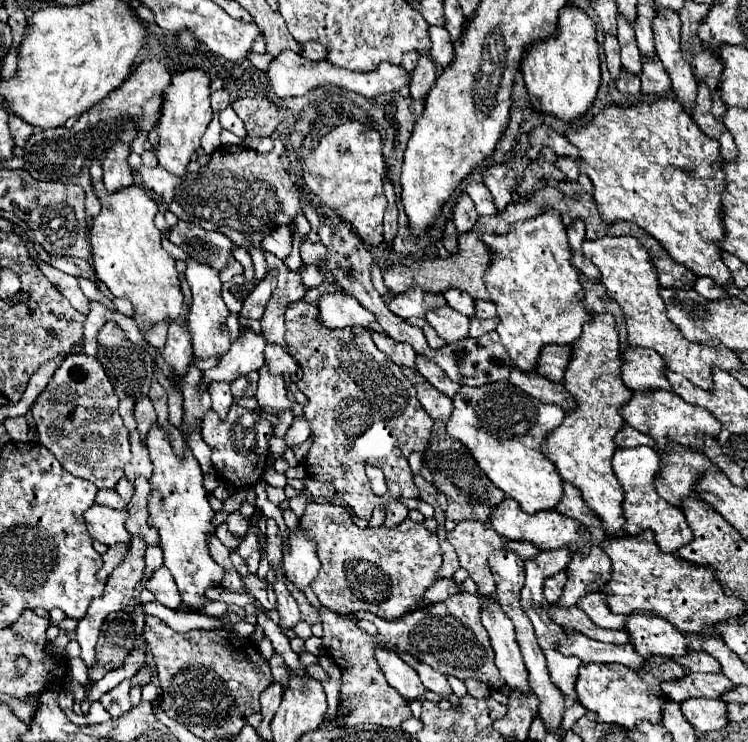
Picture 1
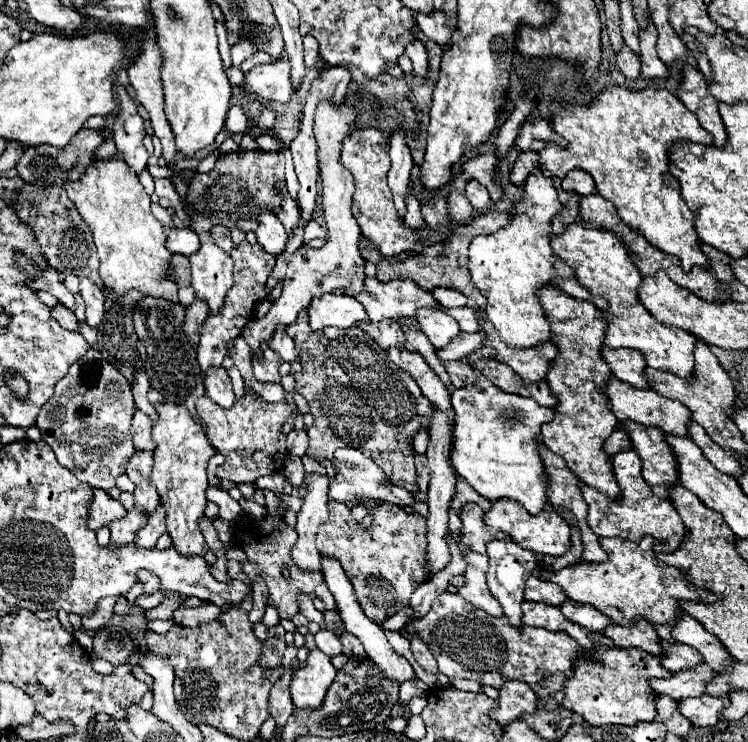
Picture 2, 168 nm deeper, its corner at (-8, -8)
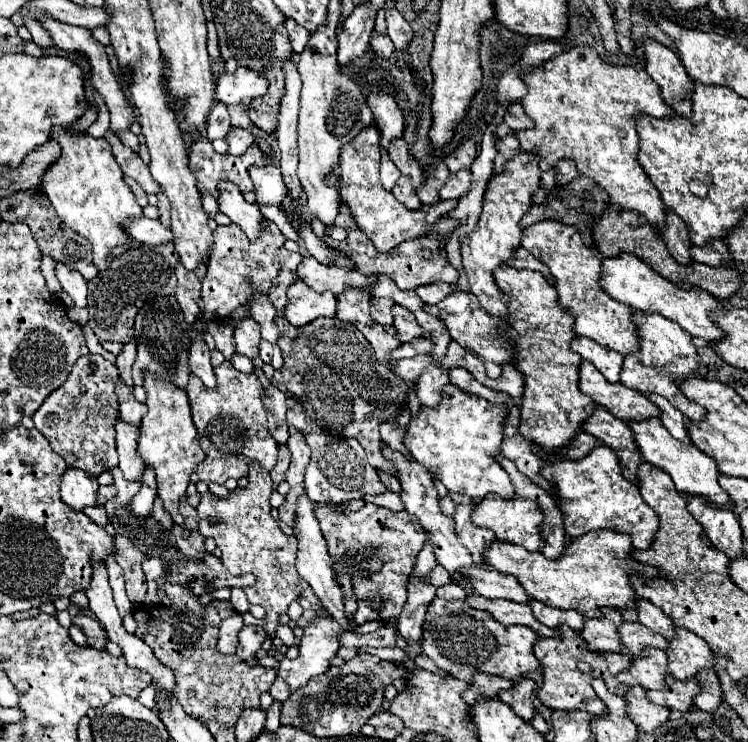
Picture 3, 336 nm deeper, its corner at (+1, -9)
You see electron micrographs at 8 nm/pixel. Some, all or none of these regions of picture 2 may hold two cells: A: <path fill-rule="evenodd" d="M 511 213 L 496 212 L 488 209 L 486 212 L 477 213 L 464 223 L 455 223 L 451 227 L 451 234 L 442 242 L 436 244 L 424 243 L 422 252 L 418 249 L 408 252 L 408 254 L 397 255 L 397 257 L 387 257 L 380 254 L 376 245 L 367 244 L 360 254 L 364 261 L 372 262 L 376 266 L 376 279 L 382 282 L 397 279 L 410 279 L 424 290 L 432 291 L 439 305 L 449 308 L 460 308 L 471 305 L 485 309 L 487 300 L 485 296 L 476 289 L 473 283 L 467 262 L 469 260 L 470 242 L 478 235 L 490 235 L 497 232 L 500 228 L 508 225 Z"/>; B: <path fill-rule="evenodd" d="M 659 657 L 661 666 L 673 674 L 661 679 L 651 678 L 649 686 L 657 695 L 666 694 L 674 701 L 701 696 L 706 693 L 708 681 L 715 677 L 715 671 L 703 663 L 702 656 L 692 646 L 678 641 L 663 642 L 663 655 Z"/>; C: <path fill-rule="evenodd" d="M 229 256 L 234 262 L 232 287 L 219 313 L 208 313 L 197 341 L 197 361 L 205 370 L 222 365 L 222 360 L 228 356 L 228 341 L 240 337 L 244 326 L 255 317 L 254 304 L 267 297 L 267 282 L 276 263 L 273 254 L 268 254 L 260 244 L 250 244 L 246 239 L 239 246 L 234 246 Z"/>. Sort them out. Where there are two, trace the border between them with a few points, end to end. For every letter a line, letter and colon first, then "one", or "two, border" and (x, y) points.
A: two, border (430, 290), (439, 286), (449, 287), (460, 291), (470, 303)
B: two, border (702, 663), (694, 664), (673, 673)
C: one

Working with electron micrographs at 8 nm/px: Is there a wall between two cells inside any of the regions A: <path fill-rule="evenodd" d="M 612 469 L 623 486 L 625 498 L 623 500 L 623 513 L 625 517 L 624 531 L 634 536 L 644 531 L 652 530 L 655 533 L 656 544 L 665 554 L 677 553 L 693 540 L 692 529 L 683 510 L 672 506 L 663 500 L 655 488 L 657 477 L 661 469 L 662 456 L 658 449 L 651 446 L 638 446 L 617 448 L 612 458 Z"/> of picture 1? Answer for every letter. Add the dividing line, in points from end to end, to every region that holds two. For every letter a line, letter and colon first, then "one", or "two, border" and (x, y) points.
A: one

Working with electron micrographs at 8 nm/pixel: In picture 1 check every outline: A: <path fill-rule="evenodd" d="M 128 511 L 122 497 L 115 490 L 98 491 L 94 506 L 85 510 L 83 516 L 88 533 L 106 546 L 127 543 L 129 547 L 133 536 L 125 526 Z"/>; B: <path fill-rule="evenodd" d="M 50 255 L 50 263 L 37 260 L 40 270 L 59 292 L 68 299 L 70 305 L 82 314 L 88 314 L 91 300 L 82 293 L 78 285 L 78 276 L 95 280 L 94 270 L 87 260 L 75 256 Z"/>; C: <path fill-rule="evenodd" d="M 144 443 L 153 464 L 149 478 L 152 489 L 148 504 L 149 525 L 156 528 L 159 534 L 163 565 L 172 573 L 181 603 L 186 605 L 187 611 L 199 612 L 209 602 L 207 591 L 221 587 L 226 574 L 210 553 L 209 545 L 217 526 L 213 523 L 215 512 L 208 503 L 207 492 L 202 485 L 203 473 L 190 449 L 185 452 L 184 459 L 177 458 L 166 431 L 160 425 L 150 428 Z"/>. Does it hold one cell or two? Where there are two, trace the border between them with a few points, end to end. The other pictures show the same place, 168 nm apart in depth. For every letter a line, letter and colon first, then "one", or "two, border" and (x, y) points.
A: two, border (95, 503), (105, 505), (111, 509), (125, 508)
B: two, border (49, 264), (63, 271), (76, 277)
C: one

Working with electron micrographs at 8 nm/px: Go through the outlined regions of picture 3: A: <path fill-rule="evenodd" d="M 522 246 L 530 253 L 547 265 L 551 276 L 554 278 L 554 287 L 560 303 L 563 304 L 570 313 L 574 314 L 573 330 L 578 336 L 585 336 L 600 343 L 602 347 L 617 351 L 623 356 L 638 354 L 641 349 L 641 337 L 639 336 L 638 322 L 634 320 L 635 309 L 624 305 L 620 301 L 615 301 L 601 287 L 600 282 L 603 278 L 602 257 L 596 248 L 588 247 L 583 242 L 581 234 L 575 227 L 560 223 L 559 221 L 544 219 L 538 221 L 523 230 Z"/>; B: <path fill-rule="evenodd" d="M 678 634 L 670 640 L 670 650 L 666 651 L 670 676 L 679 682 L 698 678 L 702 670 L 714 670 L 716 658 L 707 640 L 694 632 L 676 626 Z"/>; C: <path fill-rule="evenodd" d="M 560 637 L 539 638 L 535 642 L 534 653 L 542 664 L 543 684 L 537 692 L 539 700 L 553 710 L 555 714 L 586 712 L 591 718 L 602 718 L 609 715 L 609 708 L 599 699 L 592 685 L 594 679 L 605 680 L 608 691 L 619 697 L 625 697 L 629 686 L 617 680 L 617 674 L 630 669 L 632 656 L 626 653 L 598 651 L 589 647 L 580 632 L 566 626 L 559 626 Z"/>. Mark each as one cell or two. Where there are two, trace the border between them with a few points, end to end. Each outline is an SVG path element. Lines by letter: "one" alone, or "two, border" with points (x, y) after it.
A: one
B: one
C: one

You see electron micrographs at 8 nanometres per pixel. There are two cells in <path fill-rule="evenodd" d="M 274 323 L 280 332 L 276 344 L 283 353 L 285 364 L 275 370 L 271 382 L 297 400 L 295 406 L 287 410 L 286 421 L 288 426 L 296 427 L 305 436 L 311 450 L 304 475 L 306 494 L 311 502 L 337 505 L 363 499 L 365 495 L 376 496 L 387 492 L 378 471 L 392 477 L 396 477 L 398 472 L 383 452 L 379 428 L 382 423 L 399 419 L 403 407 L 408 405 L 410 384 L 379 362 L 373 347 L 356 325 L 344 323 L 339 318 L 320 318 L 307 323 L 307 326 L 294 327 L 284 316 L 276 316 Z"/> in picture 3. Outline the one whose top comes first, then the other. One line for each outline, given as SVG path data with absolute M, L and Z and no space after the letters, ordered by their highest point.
M276 316L274 323L280 332L276 344L285 364L275 370L271 382L296 398L320 430L343 438L355 437L365 449L371 466L396 477L395 464L383 452L379 428L382 423L396 422L403 407L408 405L411 386L407 380L379 362L356 325L339 318L320 318L307 326L294 327L284 316Z
M298 403L292 409L287 410L286 421L288 426L296 427L305 436L311 450L304 483L306 494L313 504L337 505L346 501L363 499L365 495L376 496L387 492L388 489L383 485L378 470L368 463L366 451L355 437L343 438L320 430Z

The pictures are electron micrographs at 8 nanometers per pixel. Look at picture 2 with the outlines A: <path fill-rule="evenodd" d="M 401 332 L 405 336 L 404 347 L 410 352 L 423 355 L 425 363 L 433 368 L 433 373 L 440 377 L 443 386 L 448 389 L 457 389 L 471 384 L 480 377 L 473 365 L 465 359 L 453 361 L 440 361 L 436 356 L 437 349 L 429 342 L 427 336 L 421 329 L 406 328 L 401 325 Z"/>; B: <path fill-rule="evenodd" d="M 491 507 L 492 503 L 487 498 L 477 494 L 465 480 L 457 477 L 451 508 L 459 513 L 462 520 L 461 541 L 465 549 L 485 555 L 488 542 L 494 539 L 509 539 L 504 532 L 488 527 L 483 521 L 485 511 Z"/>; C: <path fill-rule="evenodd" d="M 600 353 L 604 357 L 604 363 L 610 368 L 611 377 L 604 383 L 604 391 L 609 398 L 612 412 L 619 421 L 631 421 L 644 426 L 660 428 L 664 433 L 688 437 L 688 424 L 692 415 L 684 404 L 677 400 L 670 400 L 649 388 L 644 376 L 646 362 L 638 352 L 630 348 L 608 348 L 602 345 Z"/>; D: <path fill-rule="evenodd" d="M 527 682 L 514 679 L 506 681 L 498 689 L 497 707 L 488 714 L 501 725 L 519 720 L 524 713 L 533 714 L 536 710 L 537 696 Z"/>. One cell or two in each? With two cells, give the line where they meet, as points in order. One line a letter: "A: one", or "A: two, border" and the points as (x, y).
A: two, border (443, 361), (443, 367), (449, 376), (453, 388)
B: two, border (485, 510), (476, 503), (468, 502), (459, 512)
C: two, border (611, 375), (635, 387), (648, 388)
D: one

